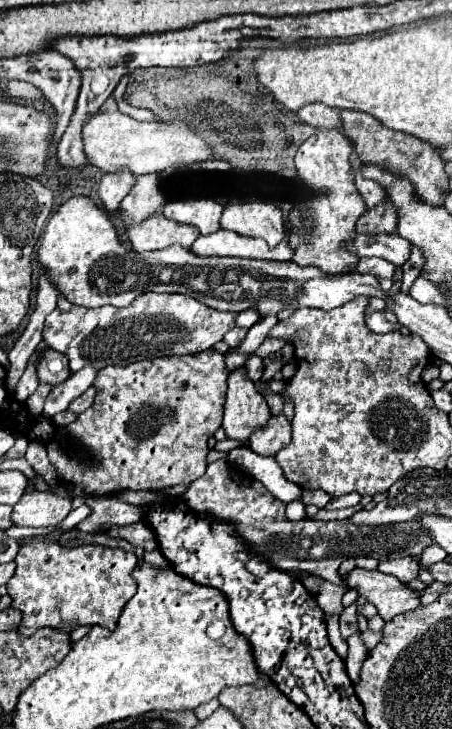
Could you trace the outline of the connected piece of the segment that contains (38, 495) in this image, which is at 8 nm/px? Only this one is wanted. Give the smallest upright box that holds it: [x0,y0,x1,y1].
[13,491,71,527]

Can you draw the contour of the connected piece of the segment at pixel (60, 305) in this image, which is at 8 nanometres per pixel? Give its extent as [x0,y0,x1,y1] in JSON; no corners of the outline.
[43,293,237,373]

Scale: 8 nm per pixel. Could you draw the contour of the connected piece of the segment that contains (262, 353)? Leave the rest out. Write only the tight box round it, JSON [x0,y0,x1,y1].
[255,339,285,359]

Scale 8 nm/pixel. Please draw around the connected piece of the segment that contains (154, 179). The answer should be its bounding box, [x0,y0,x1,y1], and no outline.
[119,175,165,225]

